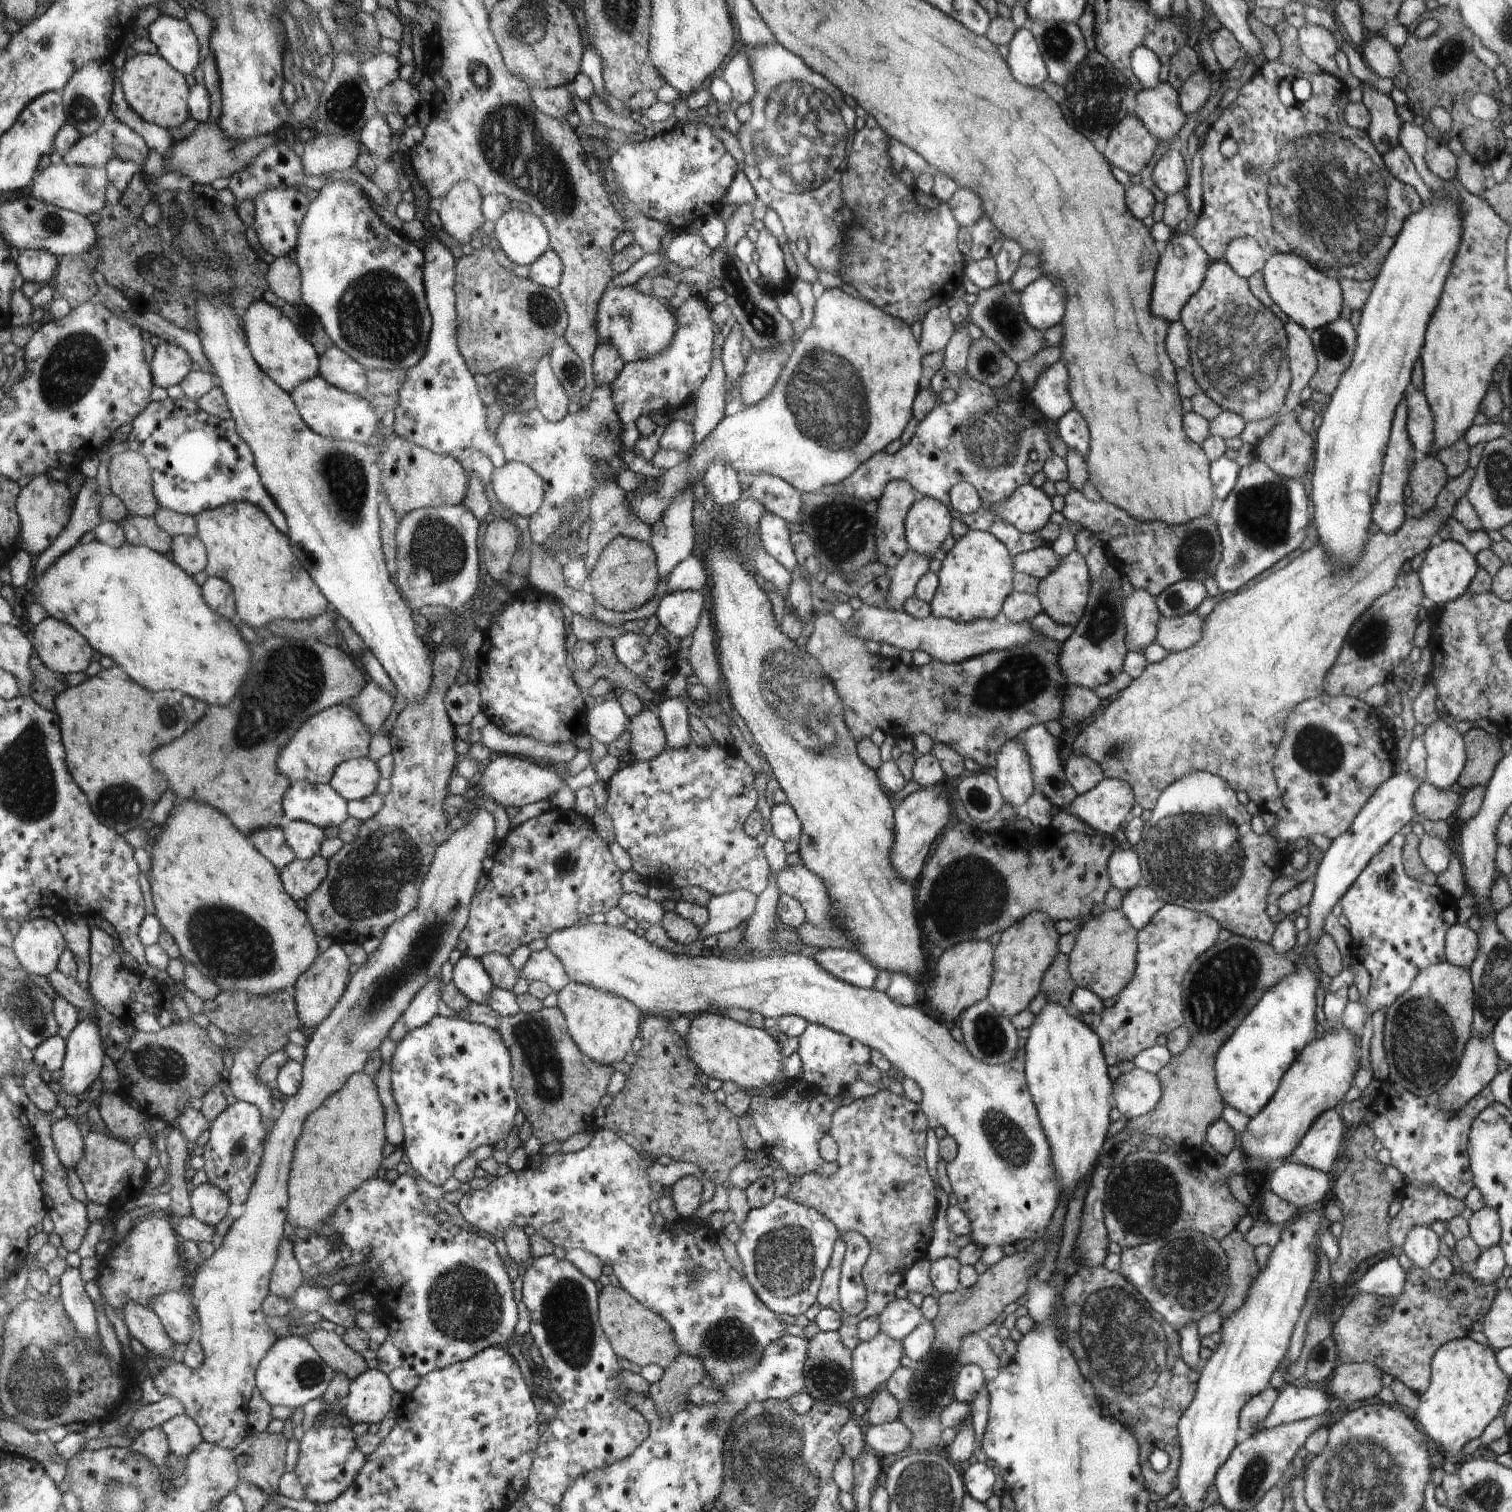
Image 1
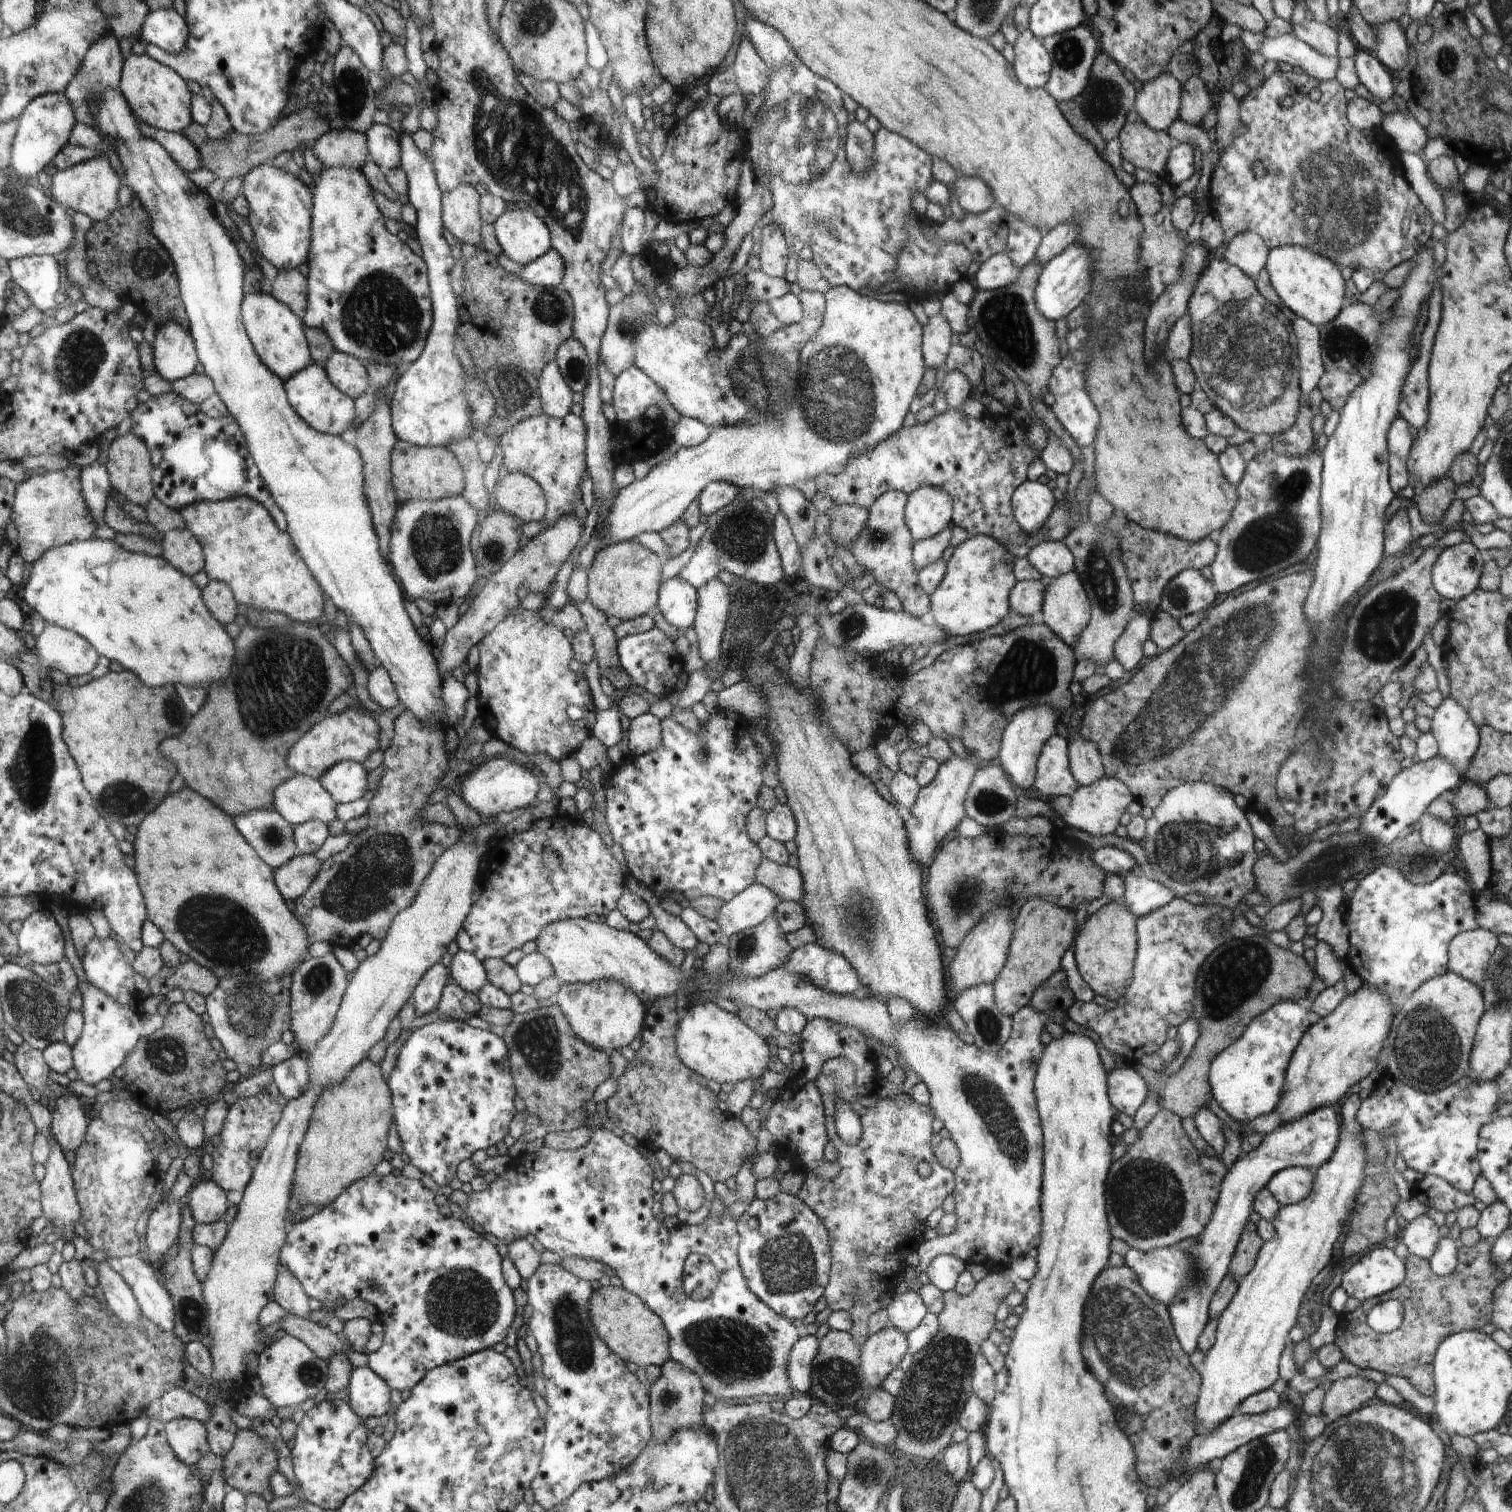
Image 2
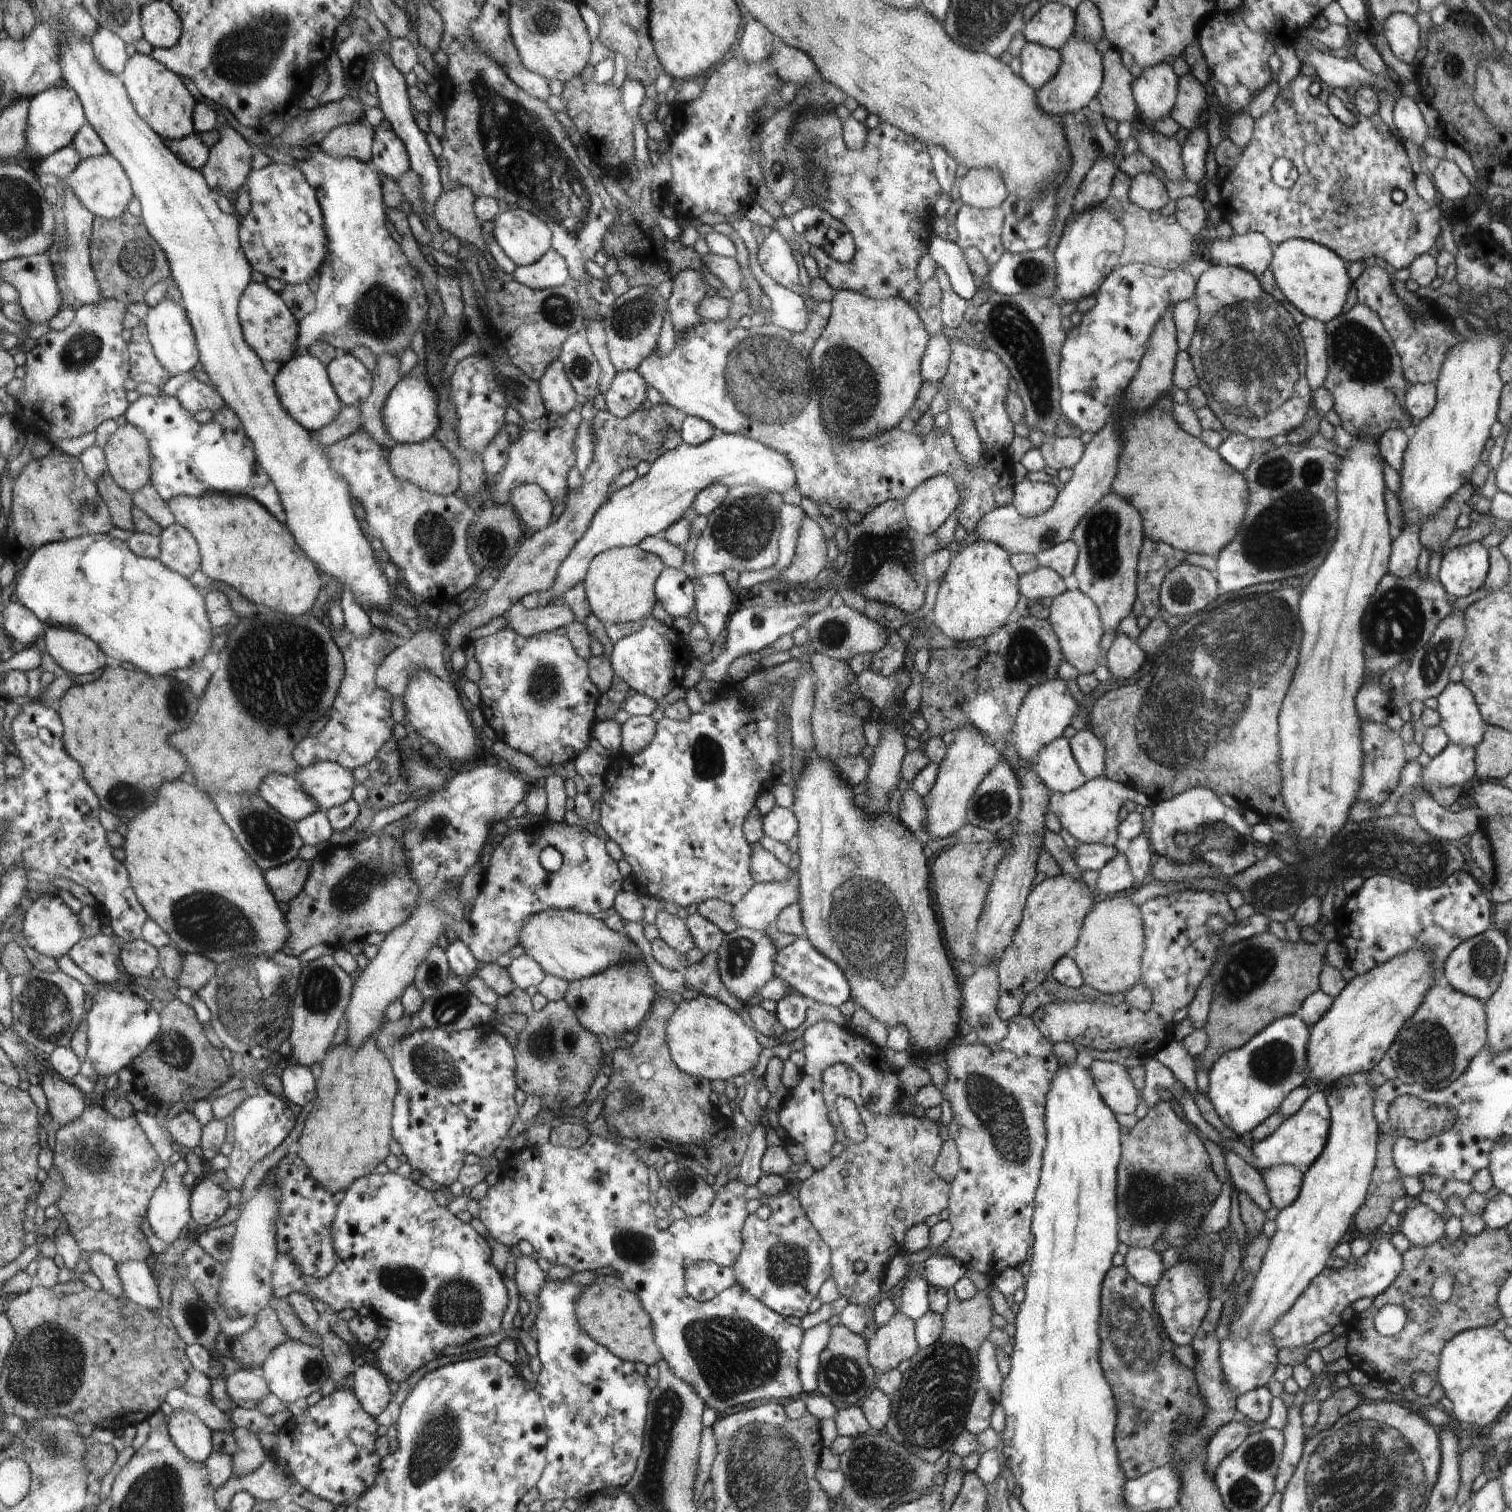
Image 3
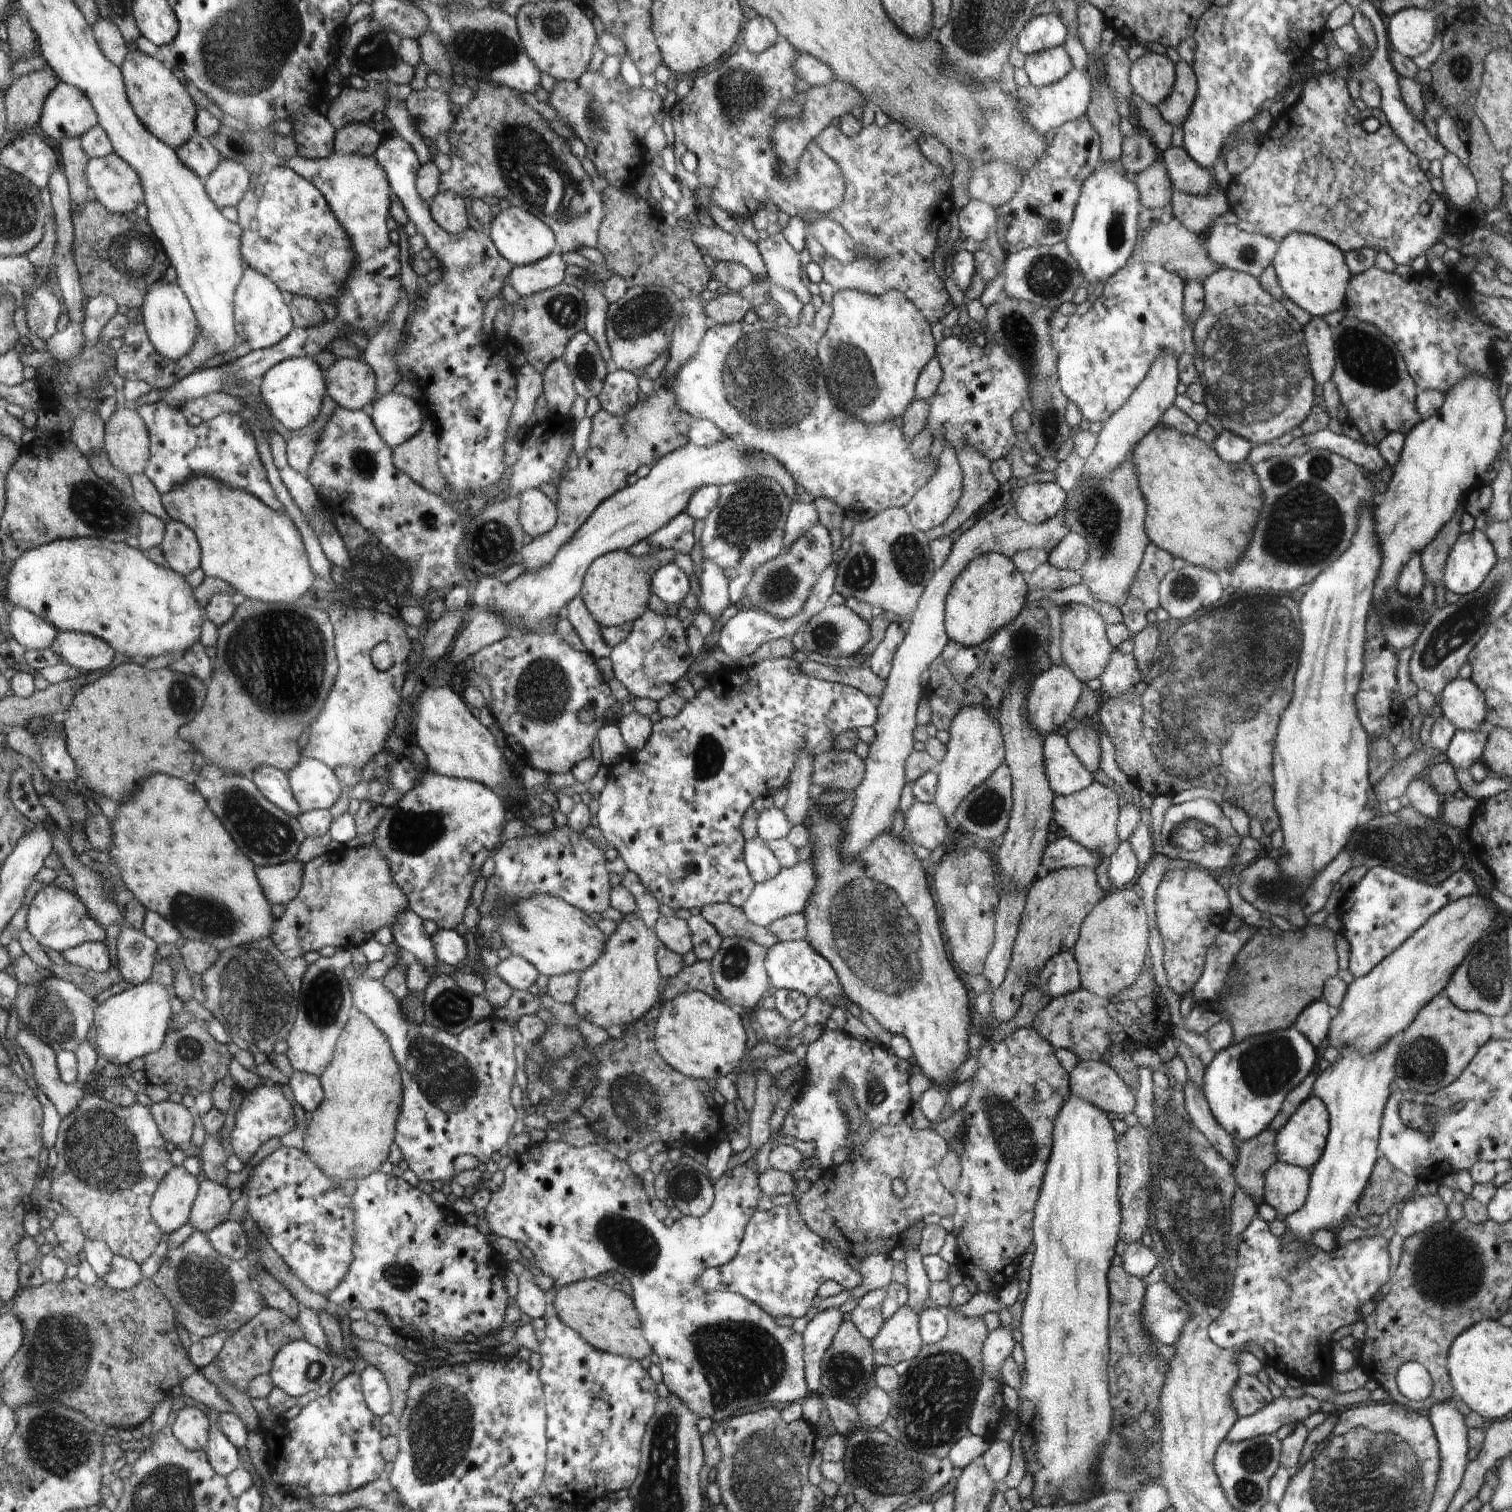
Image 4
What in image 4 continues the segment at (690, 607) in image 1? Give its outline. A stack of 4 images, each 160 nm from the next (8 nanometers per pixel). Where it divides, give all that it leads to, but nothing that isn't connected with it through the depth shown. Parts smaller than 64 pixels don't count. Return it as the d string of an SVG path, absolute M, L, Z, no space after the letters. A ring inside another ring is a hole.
M674 562L660 565L653 572L653 591L666 603L678 604L684 594L688 594L688 575Z

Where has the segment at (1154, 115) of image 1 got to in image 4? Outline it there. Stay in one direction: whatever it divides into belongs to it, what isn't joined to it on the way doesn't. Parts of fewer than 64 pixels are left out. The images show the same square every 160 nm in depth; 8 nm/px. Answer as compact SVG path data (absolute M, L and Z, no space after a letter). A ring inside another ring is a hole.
M1149 50L1134 61L1129 71L1134 92L1152 106L1157 106L1170 94L1174 76L1174 62L1170 57Z

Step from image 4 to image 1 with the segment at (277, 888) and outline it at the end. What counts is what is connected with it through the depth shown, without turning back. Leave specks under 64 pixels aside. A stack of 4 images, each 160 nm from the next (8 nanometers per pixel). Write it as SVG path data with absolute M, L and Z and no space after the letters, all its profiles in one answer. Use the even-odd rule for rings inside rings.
M321 855L309 860L295 860L280 870L286 893L293 900L304 902L326 878L328 872L327 860Z

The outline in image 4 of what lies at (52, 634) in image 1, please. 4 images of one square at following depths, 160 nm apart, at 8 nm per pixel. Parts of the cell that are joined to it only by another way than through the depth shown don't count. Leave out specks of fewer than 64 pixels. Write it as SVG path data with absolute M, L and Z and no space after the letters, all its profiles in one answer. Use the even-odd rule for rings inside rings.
M78 631L61 632L53 648L61 654L64 663L75 666L83 674L98 672L98 670L106 670L106 668L110 668L110 666L115 664L120 658L120 654L118 654L114 645L106 642L102 637Z

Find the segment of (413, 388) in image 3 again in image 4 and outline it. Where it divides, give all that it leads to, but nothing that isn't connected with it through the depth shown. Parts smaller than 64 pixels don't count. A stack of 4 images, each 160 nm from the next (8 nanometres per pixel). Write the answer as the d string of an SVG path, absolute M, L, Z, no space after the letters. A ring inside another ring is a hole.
M388 391L376 398L368 410L377 431L391 449L405 443L421 430L420 408L410 397Z

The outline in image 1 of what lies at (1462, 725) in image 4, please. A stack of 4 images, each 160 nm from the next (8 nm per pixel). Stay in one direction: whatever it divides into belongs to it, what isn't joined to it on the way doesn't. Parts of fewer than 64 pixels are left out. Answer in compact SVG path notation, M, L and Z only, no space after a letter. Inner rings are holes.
M1441 716L1426 727L1422 737L1426 748L1427 782L1442 792L1450 792L1466 764L1466 744L1462 734L1446 724Z

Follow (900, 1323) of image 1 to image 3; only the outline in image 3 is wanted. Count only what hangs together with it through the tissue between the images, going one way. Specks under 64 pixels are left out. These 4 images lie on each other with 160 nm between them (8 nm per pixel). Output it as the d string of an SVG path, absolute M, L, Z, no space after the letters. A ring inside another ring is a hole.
M911 1266L907 1271L906 1285L901 1290L898 1310L915 1323L929 1310L928 1282L921 1268Z

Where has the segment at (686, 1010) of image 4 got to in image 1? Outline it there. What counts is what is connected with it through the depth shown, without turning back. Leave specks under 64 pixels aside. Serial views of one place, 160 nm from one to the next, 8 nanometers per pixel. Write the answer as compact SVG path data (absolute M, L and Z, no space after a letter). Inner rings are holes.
M724 1013L702 1014L691 1017L690 1030L685 1037L690 1058L710 1077L732 1082L739 1088L764 1089L776 1082L780 1074L780 1050L770 1034L726 1018Z

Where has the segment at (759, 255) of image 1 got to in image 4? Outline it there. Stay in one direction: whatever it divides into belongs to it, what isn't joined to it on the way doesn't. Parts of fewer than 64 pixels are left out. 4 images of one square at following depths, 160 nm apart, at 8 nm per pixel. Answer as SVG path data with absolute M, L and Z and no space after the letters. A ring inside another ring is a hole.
M769 235L758 242L758 248L761 248L771 282L791 292L803 306L811 302L799 254L788 244L784 235Z

